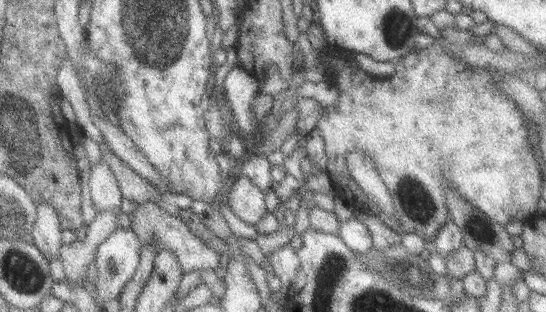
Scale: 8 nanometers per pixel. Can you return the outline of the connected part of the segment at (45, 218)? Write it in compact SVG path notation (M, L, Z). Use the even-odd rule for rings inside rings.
M35 203L35 219L29 233L32 244L44 259L50 260L58 256L58 247L62 244L60 241L62 228L60 216L53 206Z

